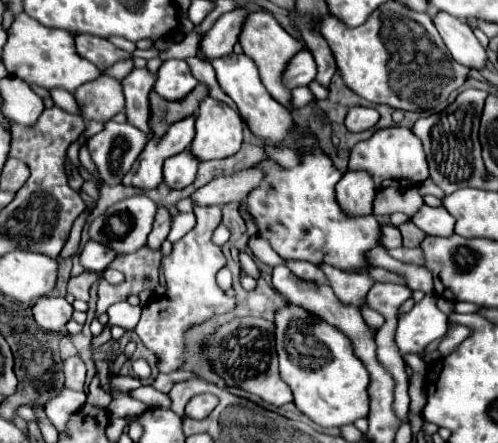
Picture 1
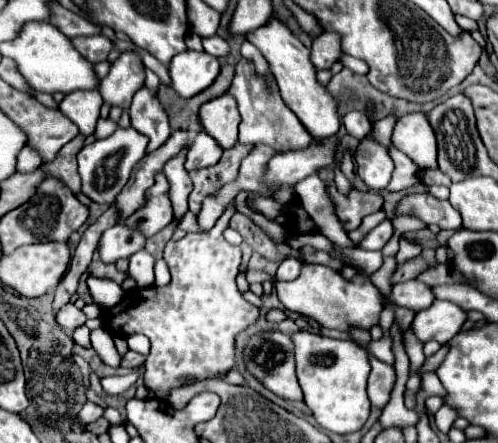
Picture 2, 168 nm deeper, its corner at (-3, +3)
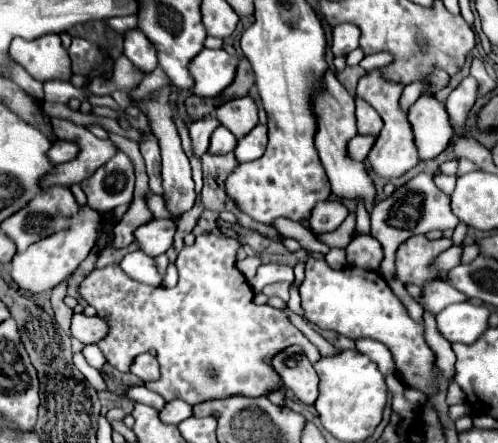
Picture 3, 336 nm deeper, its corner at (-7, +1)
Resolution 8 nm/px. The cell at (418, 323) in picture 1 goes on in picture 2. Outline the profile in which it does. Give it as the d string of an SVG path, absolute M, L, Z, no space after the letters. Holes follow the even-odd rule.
M436 300L430 308L414 316L412 326L422 342L438 340L440 344L446 344L462 330L464 322L466 322L466 310L462 310L452 302Z

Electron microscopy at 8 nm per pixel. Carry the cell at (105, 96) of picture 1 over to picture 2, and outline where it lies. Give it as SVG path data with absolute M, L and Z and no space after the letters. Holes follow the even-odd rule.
M122 52L120 58L112 64L110 74L98 84L102 98L112 106L122 106L124 110L128 110L134 92L144 86L144 70L146 68L136 52Z

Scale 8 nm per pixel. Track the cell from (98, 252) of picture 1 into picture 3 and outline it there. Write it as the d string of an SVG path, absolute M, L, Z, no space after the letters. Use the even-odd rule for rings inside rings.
M150 220L148 224L142 224L142 228L136 228L136 244L144 254L158 256L164 254L172 246L172 238L176 232L174 220Z

